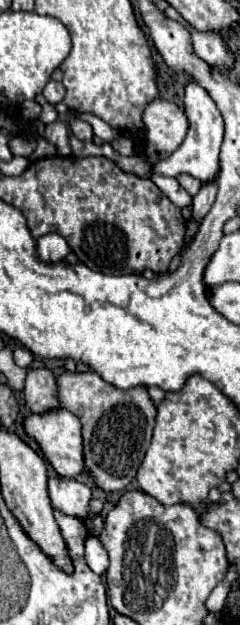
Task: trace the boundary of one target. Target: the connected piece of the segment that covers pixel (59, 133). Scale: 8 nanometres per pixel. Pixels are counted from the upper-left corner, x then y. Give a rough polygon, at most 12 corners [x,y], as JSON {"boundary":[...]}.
{"boundary":[[60,120],[44,130],[44,138],[70,156],[68,126]]}

